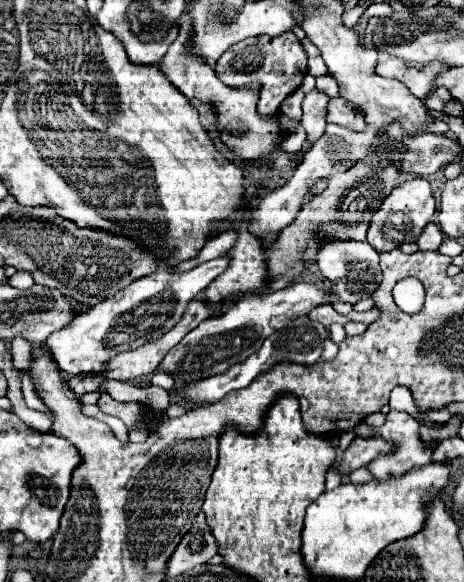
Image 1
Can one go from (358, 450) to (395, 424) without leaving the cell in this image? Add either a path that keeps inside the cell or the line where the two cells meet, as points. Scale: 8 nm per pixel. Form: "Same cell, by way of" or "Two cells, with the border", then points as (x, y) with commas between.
Two cells, with the border (357, 435), (372, 437), (380, 433), (387, 441), (395, 444), (393, 455), (379, 457), (379, 459), (368, 464), (368, 467)

